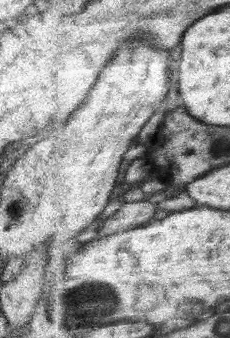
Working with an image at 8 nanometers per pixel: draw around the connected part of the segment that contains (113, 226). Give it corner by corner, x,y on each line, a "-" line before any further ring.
148,198
143,201
127,202
113,216
108,218
95,238
103,239
149,224
155,220
157,209
160,209
160,204
151,203

